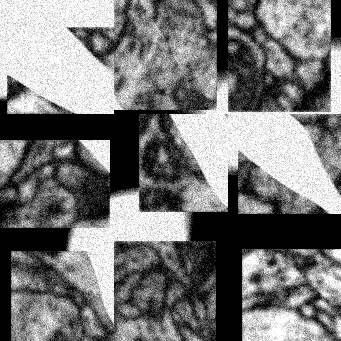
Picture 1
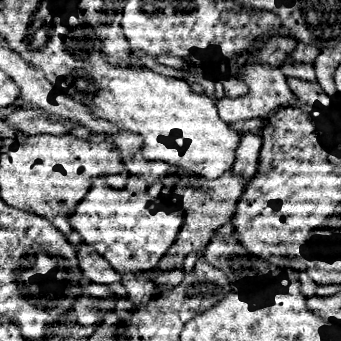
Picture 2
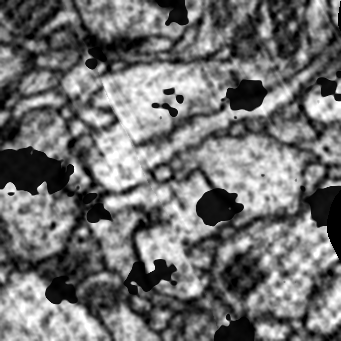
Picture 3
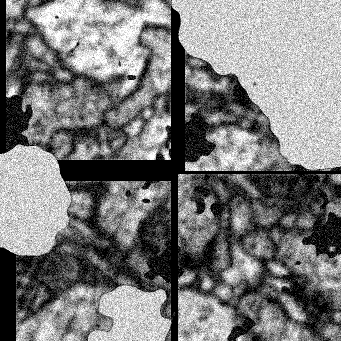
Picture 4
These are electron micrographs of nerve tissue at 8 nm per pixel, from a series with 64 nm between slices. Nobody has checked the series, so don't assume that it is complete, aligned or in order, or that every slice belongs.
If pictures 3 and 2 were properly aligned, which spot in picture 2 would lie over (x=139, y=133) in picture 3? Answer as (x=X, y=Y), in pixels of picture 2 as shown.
(x=169, y=153)

